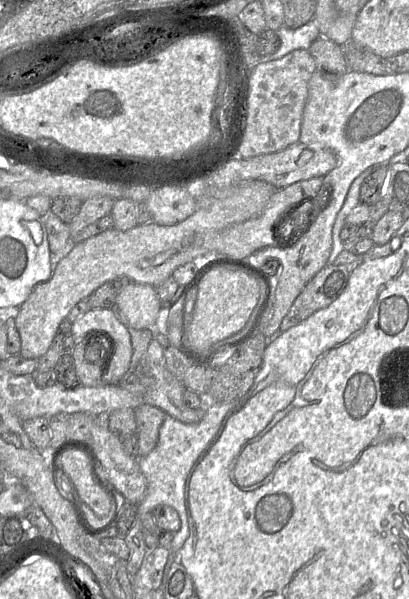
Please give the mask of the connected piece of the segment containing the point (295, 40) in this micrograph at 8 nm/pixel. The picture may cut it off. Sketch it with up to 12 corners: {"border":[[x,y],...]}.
{"border":[[314,19],[296,29],[283,24],[276,32],[279,48],[260,63],[297,49],[309,50],[320,36]]}

